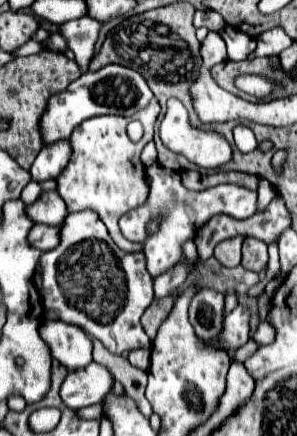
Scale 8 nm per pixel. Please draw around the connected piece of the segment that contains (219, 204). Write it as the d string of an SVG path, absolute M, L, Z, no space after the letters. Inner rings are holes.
M158 162L152 164L148 170L150 176L150 198L146 206L140 206L120 218L120 230L122 234L132 240L144 244L144 256L146 256L146 270L150 272L152 278L158 274L170 270L170 266L176 266L178 262L184 260L182 246L186 240L194 240L194 234L198 234L198 228L202 228L210 218L218 214L226 214L232 218L250 218L256 212L256 194L250 190L240 190L236 184L218 184L208 190L188 190L182 184L180 172L168 170L160 166ZM154 204L158 204L154 208ZM156 214L164 214L164 220L160 224L160 230L152 236L146 236L146 222L152 220Z

